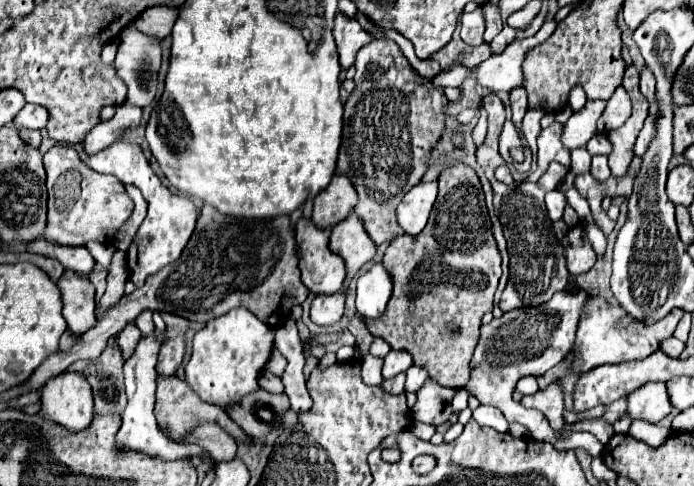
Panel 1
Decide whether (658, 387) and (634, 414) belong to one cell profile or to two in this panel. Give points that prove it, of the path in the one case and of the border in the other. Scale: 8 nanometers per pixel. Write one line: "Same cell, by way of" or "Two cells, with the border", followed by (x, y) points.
Same cell, by way of (635, 411)

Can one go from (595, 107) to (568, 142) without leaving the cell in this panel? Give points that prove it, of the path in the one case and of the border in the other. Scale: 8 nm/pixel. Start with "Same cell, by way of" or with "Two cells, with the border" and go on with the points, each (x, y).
Same cell, by way of (583, 123)

